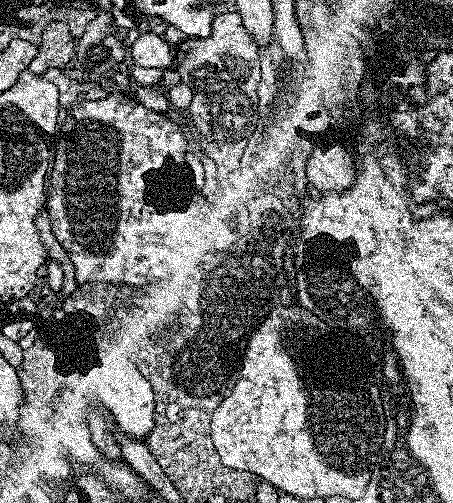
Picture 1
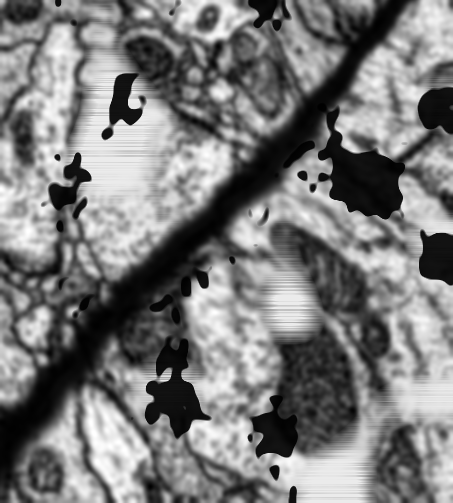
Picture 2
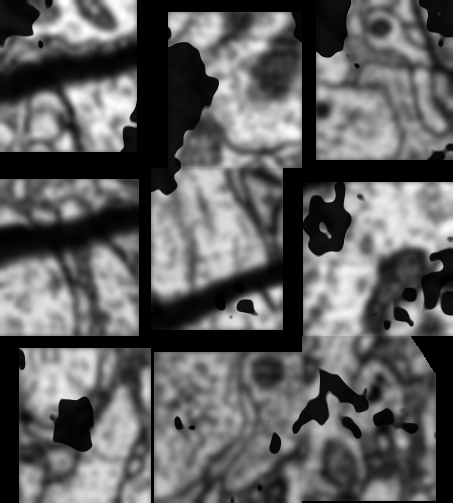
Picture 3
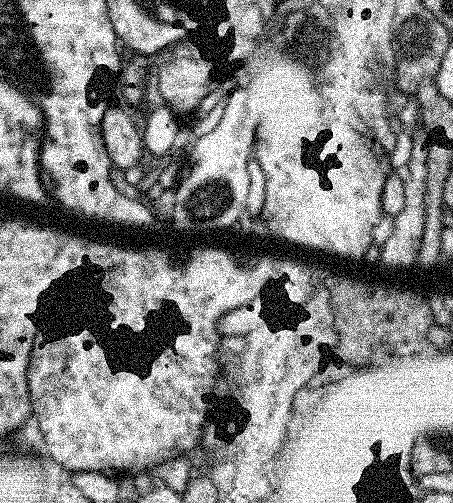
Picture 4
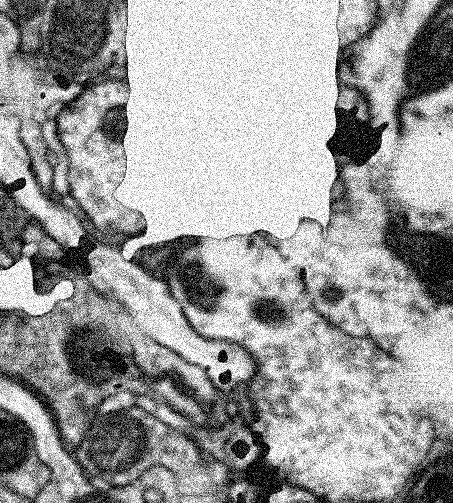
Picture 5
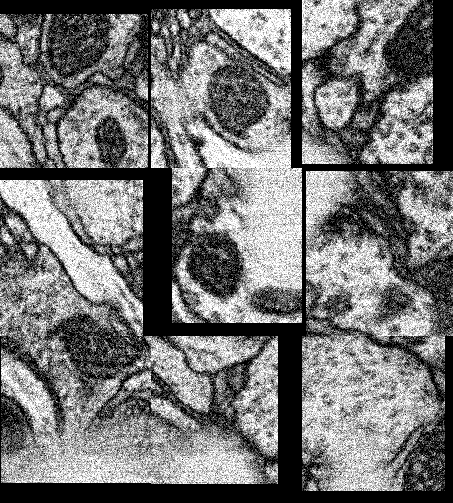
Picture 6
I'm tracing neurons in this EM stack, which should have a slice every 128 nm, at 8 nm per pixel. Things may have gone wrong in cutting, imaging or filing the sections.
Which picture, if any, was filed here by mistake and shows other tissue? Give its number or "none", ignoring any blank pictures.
none

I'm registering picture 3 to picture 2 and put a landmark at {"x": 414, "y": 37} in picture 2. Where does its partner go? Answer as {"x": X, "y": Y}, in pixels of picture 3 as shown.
{"x": 157, "y": 204}

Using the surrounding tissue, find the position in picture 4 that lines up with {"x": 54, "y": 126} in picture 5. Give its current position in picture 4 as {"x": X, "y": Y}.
{"x": 389, "y": 165}

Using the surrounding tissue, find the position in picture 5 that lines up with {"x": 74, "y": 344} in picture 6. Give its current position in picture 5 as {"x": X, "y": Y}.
{"x": 75, "y": 364}

